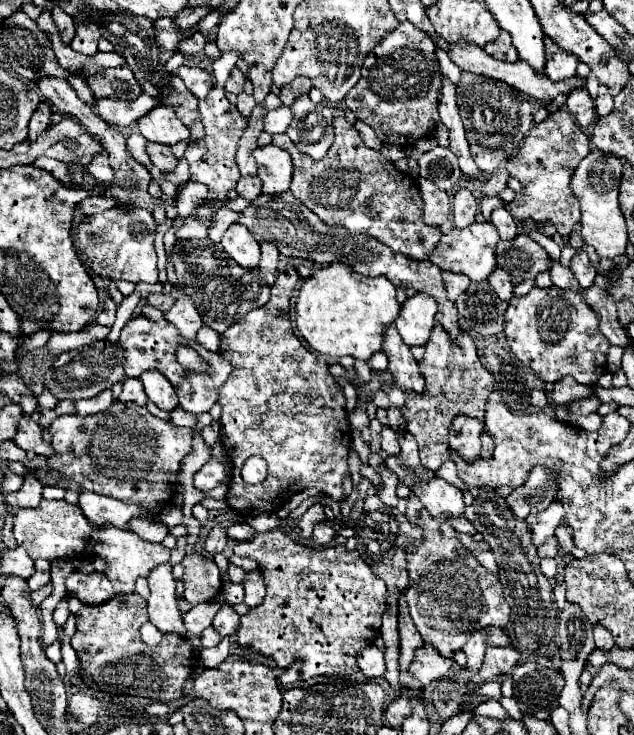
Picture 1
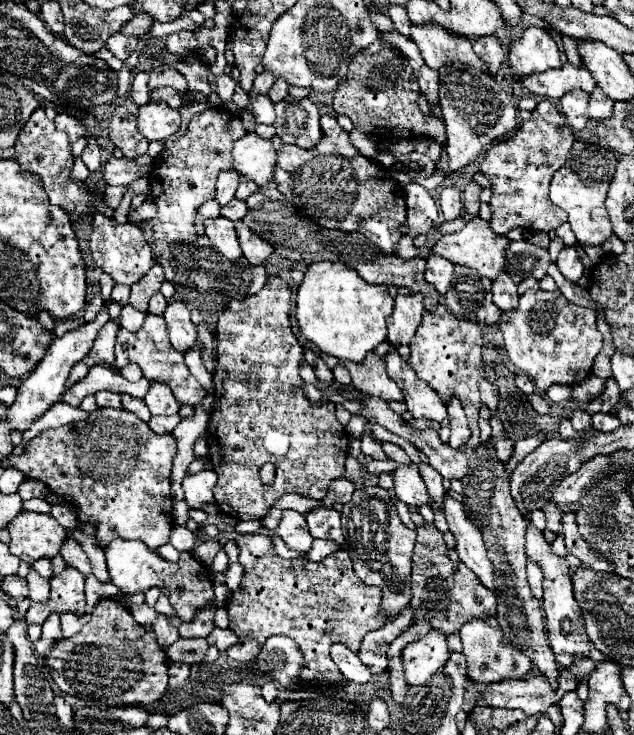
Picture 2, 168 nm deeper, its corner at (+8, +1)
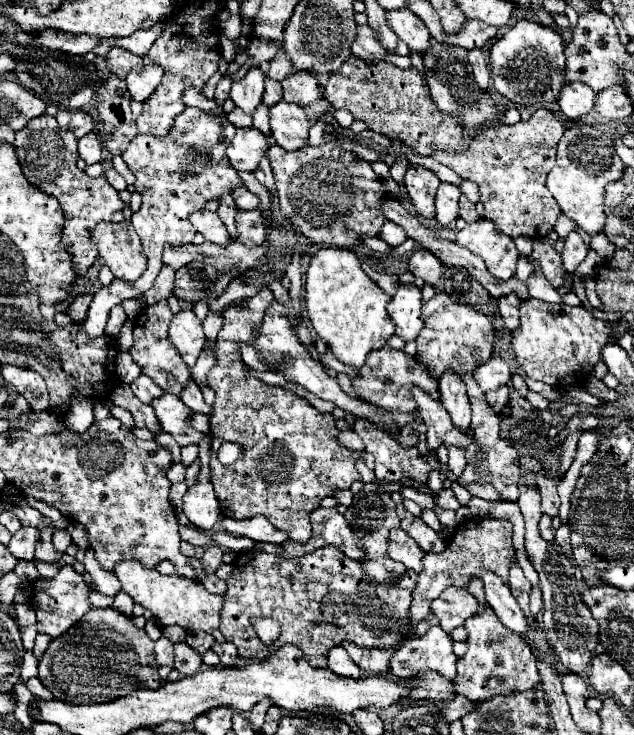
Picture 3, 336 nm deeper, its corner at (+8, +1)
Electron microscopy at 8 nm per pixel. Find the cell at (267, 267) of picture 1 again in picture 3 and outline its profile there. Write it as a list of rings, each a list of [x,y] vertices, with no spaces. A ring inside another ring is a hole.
[[[240,210],[236,214],[236,228],[238,228],[238,238],[236,242],[256,248],[266,242],[266,226],[260,210]]]

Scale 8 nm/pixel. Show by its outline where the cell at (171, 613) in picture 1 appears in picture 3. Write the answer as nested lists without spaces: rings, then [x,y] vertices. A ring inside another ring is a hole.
[[[162,636],[160,640],[156,640],[156,662],[158,662],[158,666],[164,666],[164,664],[172,664],[174,662],[174,648],[172,648],[174,644],[166,638],[166,636]]]

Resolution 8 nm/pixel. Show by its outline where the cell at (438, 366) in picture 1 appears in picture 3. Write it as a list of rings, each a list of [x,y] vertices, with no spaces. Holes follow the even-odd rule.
[[[438,292],[434,298],[424,302],[422,306],[424,314],[424,328],[416,338],[418,352],[416,360],[428,370],[428,374],[434,380],[440,380],[440,376],[446,370],[456,372],[458,376],[464,376],[468,372],[474,372],[476,366],[486,362],[492,356],[494,348],[494,328],[482,310],[468,304],[458,304],[448,298],[446,292]]]

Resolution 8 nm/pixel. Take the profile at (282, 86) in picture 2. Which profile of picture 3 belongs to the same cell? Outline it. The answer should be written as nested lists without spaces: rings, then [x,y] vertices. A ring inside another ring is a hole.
[[[266,80],[266,88],[264,88],[264,104],[266,106],[272,106],[276,102],[282,100],[282,86],[280,82],[272,82],[272,80]]]

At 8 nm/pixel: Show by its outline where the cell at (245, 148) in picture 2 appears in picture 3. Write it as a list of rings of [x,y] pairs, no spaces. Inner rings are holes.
[[[238,128],[234,140],[226,148],[226,156],[238,172],[256,172],[266,150],[268,140],[258,128]]]

